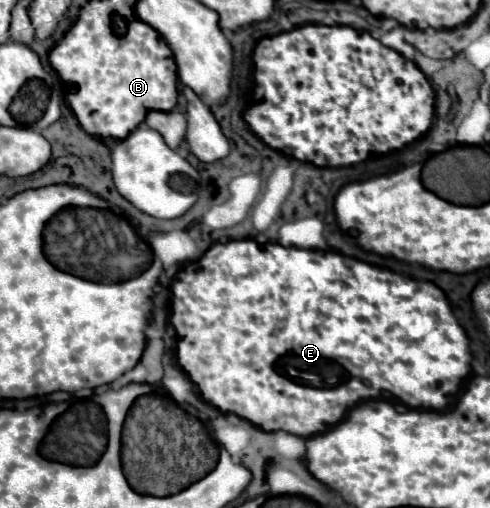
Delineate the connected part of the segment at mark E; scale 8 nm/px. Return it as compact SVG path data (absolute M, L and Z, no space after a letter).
M254 239L231 240L225 244L213 244L199 260L187 264L175 278L171 288L171 314L169 324L175 328L177 340L177 362L193 380L203 402L213 404L221 412L237 414L251 424L259 426L265 432L283 430L289 434L297 434L301 438L309 438L311 434L321 434L335 426L349 406L355 406L359 400L373 398L375 392L391 392L399 400L403 400L411 408L421 410L445 410L459 398L461 384L469 378L471 372L471 352L469 338L465 330L457 324L457 318L451 312L451 306L445 294L431 282L419 282L411 278L403 278L385 268L369 266L355 258L343 256L339 252L329 250L297 250L285 248L271 242L259 244Z

